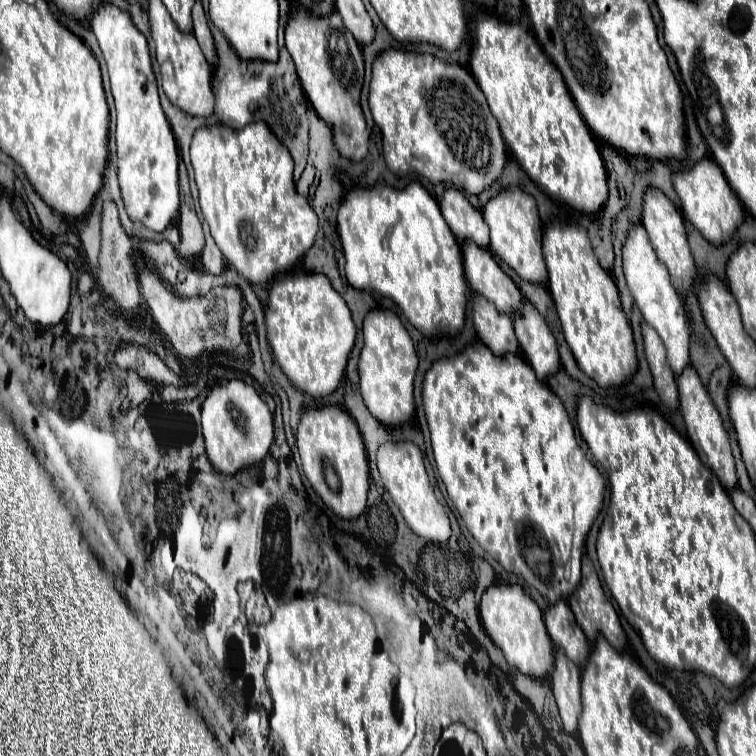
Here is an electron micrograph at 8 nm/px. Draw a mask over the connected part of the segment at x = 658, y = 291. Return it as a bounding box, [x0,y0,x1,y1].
[622,224,690,374]

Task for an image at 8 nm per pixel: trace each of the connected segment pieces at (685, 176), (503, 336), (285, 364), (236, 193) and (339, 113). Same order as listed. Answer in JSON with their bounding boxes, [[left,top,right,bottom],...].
[[672,158,744,244],[474,294,520,354],[266,274,356,396],[190,121,318,284],[286,8,368,160]]

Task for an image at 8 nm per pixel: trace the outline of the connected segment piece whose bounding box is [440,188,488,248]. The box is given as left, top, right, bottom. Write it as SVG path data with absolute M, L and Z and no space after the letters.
M448 188L440 200L440 208L444 220L460 242L472 240L478 246L488 248L488 226L482 218L482 212L476 210L462 192Z

